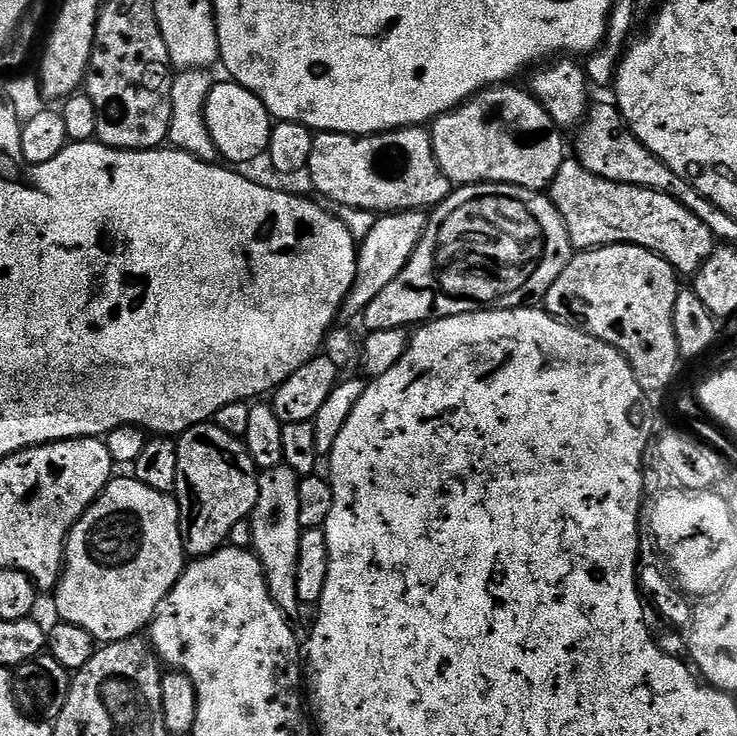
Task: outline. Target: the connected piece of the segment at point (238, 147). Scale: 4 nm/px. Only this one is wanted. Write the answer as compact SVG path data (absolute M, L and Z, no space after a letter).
M235 82L227 83L213 83L206 98L204 117L210 130L210 138L214 138L219 159L232 166L244 166L240 164L248 164L259 156L261 159L267 153L274 118L266 110L264 103L256 97L255 92Z

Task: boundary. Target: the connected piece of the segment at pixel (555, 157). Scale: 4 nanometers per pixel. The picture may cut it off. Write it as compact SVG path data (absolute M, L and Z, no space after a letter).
M497 86L494 88L485 88L483 92L478 92L470 97L466 103L459 104L446 115L440 116L437 120L431 121L430 131L432 133L432 149L434 150L434 158L438 162L438 166L446 174L446 178L452 181L453 185L463 186L465 184L509 184L510 186L518 186L525 188L531 192L544 192L551 189L554 178L558 174L560 167L566 163L566 155L564 156L564 140L561 129L556 127L556 123L550 118L550 114L546 111L543 104L532 95L531 91L520 88L512 88L516 86Z

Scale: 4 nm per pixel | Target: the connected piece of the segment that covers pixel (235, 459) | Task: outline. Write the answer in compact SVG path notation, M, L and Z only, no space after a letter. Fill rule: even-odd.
M215 422L195 424L176 440L178 478L174 499L180 505L180 533L188 558L208 556L228 544L228 535L238 522L251 517L258 502L260 472L239 436L218 430Z

